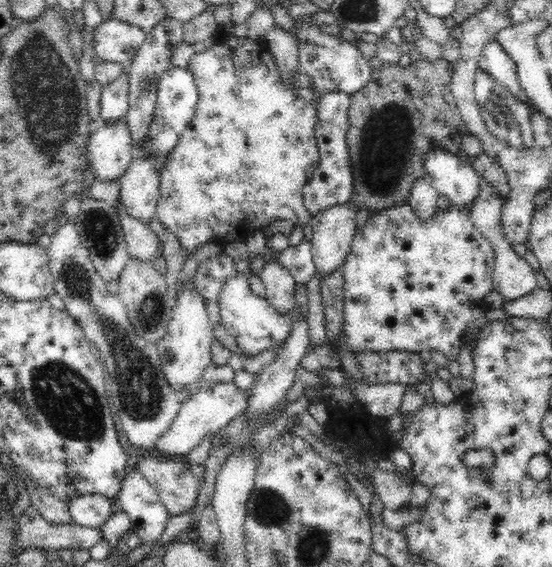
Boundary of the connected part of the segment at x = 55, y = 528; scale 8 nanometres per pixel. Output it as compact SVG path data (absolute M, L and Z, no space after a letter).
M33 507L22 513L18 524L16 544L22 548L22 551L28 548L89 550L103 540L102 534L96 528L73 525L73 523L50 524Z

